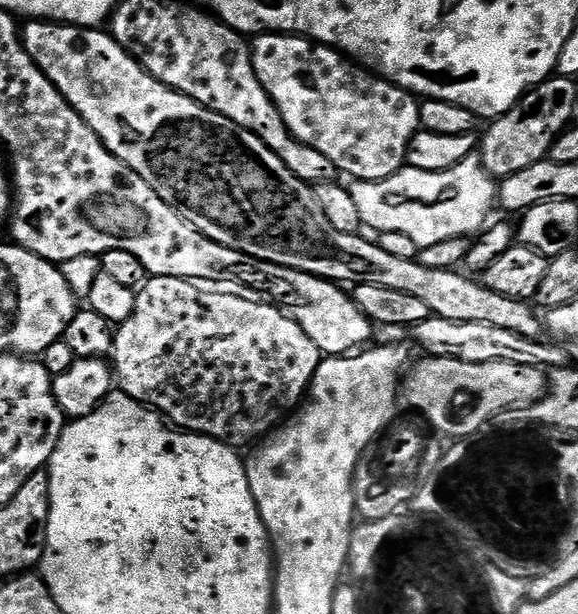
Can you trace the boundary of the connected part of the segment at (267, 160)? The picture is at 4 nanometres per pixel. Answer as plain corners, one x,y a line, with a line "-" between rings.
33,19
22,24
21,38
23,47
29,53
32,61
42,69
45,77
49,77
51,84
62,93
65,101
69,101
73,110
86,121
89,129
93,129
93,133
97,133
97,137
109,149
109,153
113,153
113,157
117,157
126,167
133,169
133,173
137,173
137,177
141,177
141,181
145,181
145,185
149,185
149,189
153,189
153,193
157,193
157,197
161,197
161,201
165,201
165,205
169,205
182,219
192,223
203,234
203,238
211,240
212,243
219,243
222,247
240,251
248,260
260,259
261,262
267,263
266,265
271,267
288,267
290,271
304,271
340,285
364,283
365,285
381,285
381,289
397,289
397,293
409,293
409,297
418,297
420,301
425,301
425,305
429,305
432,315
440,315
449,321
486,321
488,325
509,329
513,333
524,335
527,339
539,339
544,334
544,324
541,322
540,316
539,319
535,316
536,308
530,302
522,299
510,299
501,293
493,293
493,289
484,287
482,282
475,280
474,283
473,280
466,279
466,277
471,278
466,274
463,274
464,276
458,275
459,271
455,269
426,268
425,265
419,264
417,259
392,257
390,253
385,253
385,249
379,247
378,242
371,240
370,243
369,240
363,239
362,234
350,235
333,229
329,217
325,217
325,213
319,208
314,190
308,184
302,183
293,173
289,173
289,169
283,164
281,157
277,157
277,153
270,151
253,133
241,129
233,121
221,117
211,108
202,107
201,104
193,101
187,95
174,91
171,87
166,87
160,79
154,79
143,67
143,64
134,55
130,55
106,30
93,27
72,27
69,23
53,23
45,19

